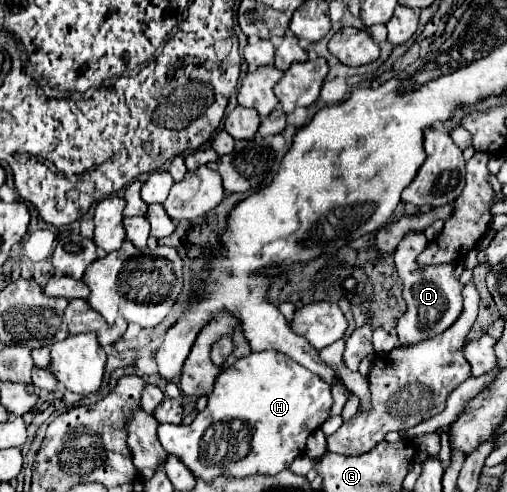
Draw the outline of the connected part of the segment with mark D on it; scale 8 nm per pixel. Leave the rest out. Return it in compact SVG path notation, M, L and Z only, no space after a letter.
M409 234L395 252L395 266L399 272L399 278L403 282L403 298L407 302L407 312L397 322L397 334L399 342L403 346L417 344L425 338L431 338L433 334L441 334L459 318L463 310L463 296L459 286L459 270L463 270L463 264L435 264L435 266L419 266L417 256L425 250L427 238L423 234Z

